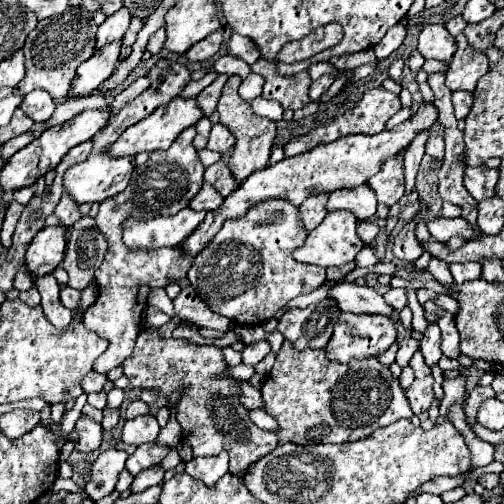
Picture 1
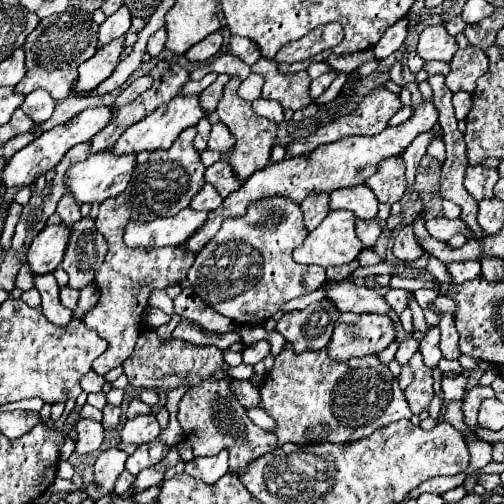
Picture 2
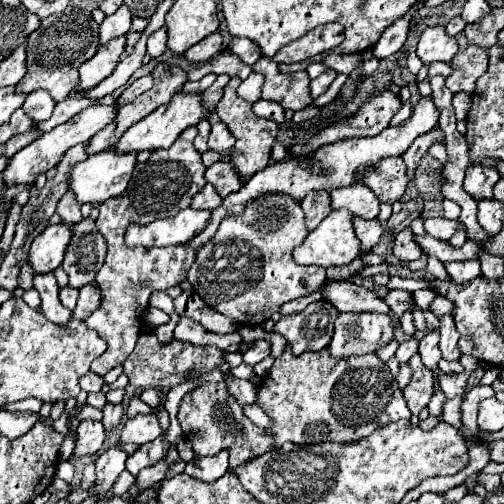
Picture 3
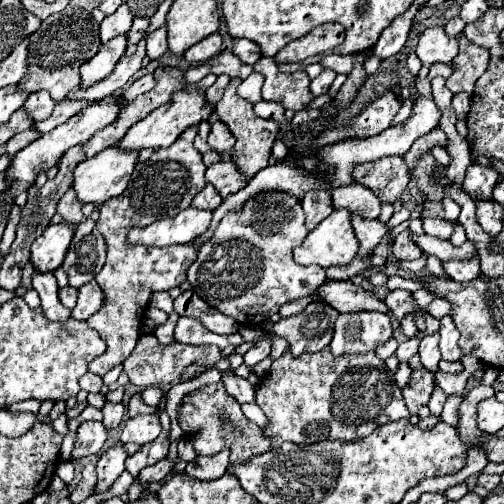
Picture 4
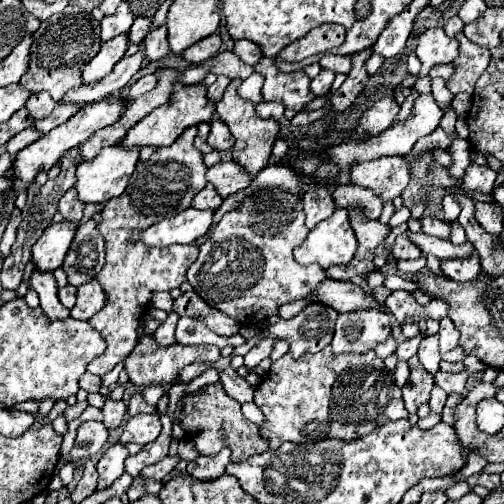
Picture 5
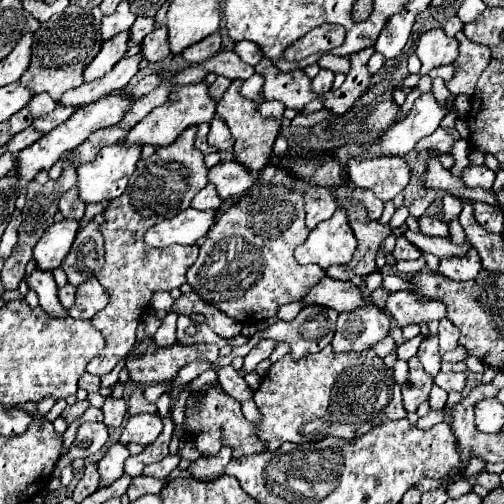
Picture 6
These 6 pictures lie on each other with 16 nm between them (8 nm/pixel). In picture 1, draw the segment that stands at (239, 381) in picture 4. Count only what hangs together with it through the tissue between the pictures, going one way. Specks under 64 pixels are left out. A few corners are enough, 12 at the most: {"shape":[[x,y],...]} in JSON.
{"shape":[[248,380],[238,384],[240,404],[262,408],[260,390]]}

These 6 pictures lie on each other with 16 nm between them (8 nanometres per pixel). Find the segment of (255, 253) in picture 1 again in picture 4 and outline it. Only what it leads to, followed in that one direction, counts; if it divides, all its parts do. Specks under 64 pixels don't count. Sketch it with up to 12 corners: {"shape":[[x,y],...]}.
{"shape":[[262,192],[200,246],[188,282],[238,324],[312,294],[302,202]]}

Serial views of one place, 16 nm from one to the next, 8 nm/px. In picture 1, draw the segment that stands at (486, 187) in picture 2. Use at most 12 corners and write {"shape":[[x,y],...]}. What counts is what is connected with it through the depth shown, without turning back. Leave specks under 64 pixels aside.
{"shape":[[468,166],[464,186],[474,200],[494,196],[498,168]]}

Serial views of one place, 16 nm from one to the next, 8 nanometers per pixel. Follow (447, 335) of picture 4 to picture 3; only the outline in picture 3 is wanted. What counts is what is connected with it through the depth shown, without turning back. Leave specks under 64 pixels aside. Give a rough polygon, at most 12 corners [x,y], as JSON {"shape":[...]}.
{"shape":[[452,316],[440,318],[440,352],[460,360],[458,332]]}

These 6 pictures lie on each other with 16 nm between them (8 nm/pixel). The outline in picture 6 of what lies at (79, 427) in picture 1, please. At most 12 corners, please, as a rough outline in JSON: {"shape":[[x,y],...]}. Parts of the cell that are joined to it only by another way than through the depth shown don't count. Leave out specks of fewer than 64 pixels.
{"shape":[[102,422],[80,424],[70,452],[61,456],[53,477],[74,458],[94,456],[108,440]]}

